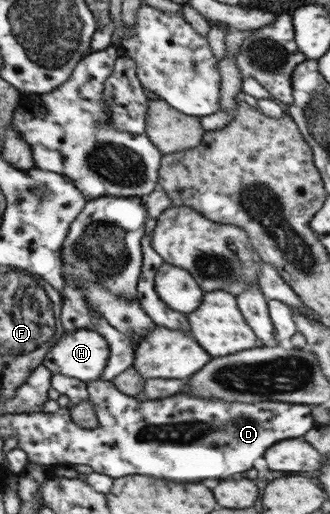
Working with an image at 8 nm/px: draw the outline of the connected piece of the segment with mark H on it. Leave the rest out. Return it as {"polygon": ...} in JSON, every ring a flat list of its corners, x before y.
{"polygon":[[78,328,73,332,67,332,58,343,53,345,45,355,43,366,46,366,55,374,64,374,71,378,78,378,85,384,89,381,97,381,106,370,110,360,110,345,106,337,98,331]]}

